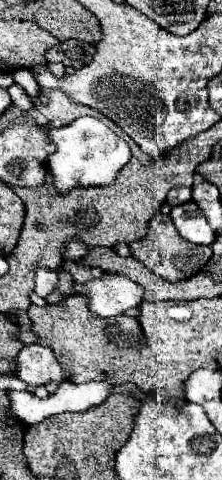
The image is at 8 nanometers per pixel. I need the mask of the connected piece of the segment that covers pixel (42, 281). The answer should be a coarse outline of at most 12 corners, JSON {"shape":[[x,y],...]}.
{"shape":[[36,270],[34,291],[48,297],[56,289],[58,271]]}

